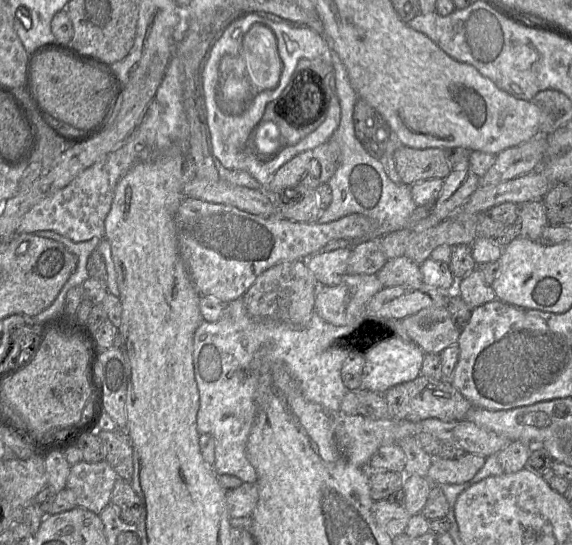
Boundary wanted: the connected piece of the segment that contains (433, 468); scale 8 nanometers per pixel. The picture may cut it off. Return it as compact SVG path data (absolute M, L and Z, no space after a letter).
M467 452L458 459L433 456L426 478L436 485L463 483L482 468L485 460L486 457Z

